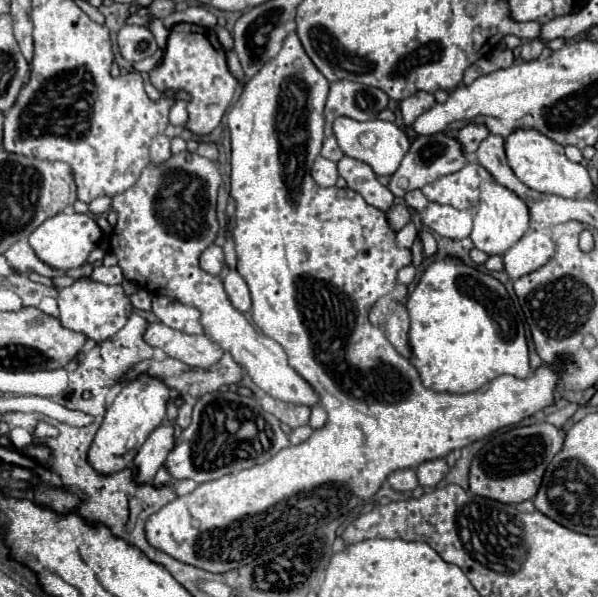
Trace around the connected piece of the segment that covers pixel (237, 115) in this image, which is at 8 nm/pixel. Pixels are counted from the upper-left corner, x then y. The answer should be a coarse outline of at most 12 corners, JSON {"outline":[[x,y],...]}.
{"outline":[[294,33],[228,113],[236,271],[328,423],[146,521],[228,573],[520,423],[432,391],[370,323],[412,251],[312,167]]}

